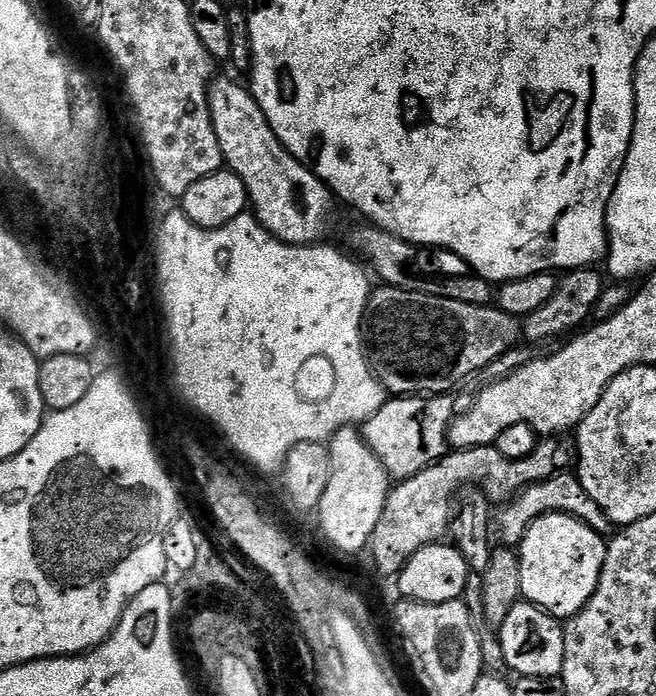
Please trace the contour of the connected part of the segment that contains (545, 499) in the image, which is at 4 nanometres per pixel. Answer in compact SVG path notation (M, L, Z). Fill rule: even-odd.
M561 470L550 477L549 480L530 485L519 496L511 502L505 503L501 508L504 509L501 512L499 509L498 512L498 536L499 539L501 536L504 539L501 541L508 546L521 544L526 530L530 530L530 526L534 522L538 522L538 518L555 512L567 516L577 516L581 522L590 525L595 532L601 534L611 533L614 528L611 518L604 513L602 506L598 506L598 502L594 502L594 498L590 498L590 494L586 494L579 475L572 470Z

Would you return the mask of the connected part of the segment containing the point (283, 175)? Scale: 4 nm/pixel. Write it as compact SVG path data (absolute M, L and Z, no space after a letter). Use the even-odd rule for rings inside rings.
M213 79L208 101L227 171L242 178L251 211L261 226L283 244L323 245L332 232L332 215L338 207L328 185L286 150L245 85L243 88L236 80Z

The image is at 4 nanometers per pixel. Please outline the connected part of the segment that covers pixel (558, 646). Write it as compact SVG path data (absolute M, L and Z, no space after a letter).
M516 603L506 620L498 627L498 635L505 665L509 669L513 668L517 677L546 678L563 673L566 658L564 624L550 613L543 612L537 604Z

